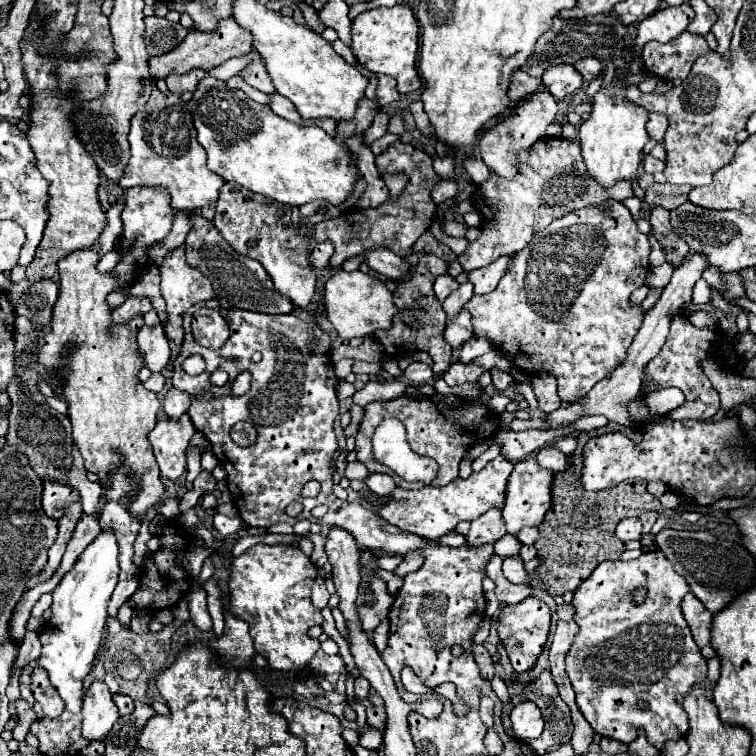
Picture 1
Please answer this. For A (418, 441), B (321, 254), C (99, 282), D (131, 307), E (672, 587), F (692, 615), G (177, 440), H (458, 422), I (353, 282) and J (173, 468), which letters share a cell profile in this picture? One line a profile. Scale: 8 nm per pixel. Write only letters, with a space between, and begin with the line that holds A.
A H
B
C
D
E
F
G J
I

